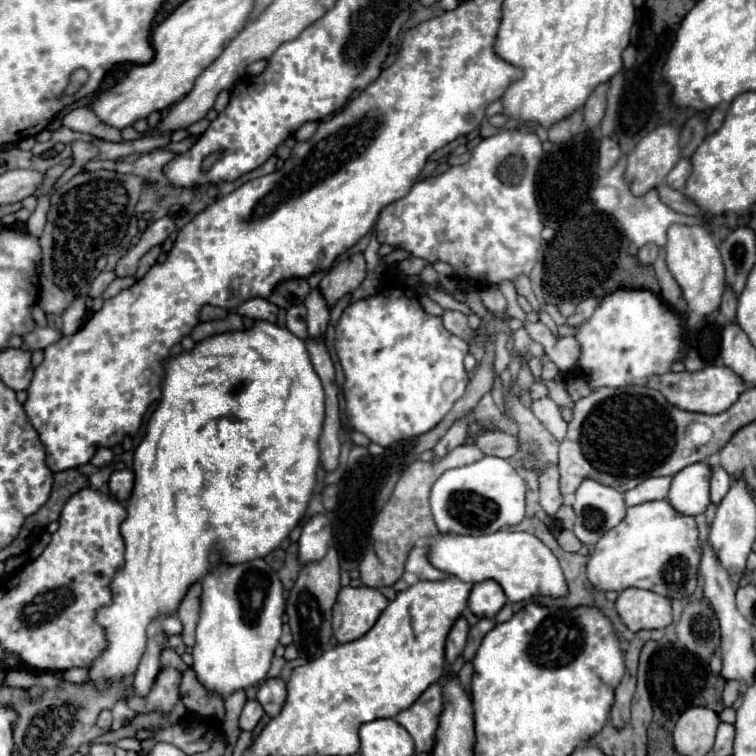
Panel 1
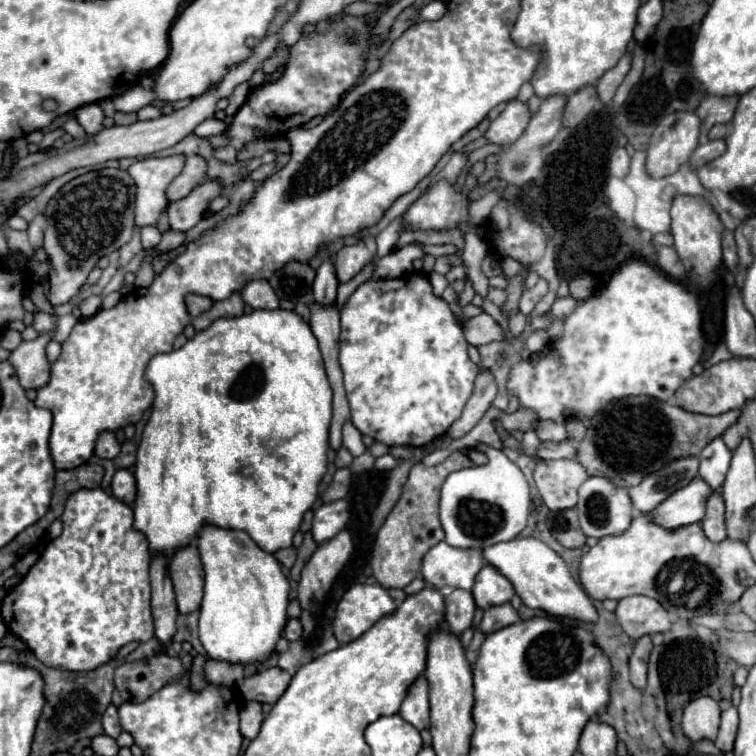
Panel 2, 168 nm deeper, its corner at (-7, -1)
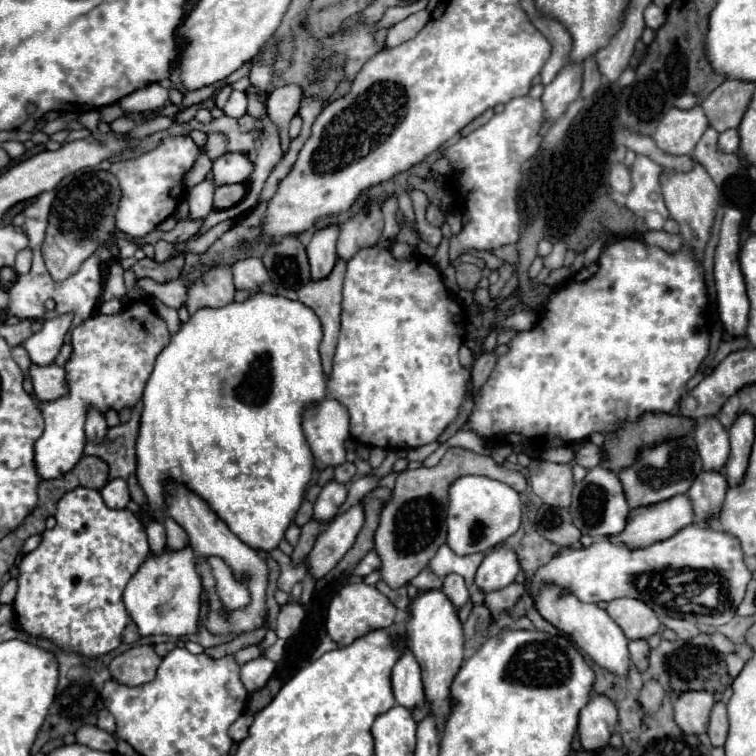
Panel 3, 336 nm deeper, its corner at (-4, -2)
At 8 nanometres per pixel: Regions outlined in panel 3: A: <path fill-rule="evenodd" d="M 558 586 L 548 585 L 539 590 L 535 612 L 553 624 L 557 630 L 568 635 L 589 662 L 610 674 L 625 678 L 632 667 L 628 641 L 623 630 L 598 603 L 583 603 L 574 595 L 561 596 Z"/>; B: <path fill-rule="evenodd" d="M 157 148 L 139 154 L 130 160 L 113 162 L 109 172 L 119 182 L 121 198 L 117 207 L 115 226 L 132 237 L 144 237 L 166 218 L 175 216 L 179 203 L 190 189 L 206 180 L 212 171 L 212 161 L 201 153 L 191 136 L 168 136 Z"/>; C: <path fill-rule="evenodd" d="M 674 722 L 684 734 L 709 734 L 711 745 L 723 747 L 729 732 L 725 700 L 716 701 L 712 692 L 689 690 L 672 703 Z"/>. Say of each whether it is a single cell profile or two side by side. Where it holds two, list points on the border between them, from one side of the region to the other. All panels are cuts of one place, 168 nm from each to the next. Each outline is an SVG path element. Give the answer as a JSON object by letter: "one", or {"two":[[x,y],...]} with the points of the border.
{"A":"one","B":{"two":[[200,152],[184,175],[183,183],[188,190]]},"C":{"two":[[715,700],[708,715],[707,732]]}}

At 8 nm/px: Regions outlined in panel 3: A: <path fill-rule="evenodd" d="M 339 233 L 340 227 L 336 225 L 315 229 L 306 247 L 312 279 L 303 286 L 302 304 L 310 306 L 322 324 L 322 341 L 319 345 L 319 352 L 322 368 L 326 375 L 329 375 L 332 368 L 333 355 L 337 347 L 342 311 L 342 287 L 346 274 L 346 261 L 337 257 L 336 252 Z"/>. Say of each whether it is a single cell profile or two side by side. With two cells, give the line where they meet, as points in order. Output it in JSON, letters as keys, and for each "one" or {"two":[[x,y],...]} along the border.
{"A":{"two":[[338,257],[327,275],[318,279],[312,279]]}}

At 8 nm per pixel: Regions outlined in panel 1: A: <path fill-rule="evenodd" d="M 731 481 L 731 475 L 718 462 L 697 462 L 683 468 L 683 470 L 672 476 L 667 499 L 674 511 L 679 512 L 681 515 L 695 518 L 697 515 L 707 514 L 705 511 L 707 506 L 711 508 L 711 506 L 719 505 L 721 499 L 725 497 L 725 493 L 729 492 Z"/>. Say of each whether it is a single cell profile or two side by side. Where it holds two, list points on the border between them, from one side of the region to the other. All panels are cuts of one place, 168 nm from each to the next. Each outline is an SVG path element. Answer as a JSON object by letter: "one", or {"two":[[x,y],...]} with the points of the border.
{"A":{"two":[[709,462],[709,499],[711,505]]}}

